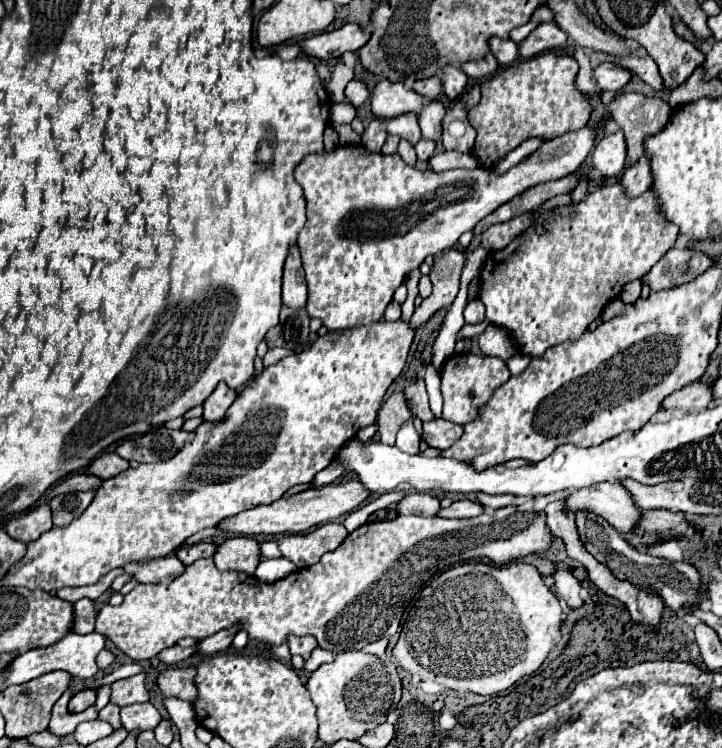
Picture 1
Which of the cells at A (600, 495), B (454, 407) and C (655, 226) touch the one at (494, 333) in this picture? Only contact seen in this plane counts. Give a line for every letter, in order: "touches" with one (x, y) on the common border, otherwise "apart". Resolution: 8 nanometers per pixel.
A: apart
B: touches (495, 356)
C: touches (508, 331)

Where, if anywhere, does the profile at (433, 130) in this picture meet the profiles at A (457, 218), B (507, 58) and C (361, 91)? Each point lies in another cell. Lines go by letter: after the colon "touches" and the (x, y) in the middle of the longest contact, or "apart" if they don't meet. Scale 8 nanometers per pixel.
A: apart
B: apart
C: apart

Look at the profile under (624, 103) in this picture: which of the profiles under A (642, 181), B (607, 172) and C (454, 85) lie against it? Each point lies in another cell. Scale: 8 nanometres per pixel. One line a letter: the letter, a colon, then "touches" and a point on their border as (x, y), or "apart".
A: touches (636, 162)
B: touches (624, 145)
C: apart

